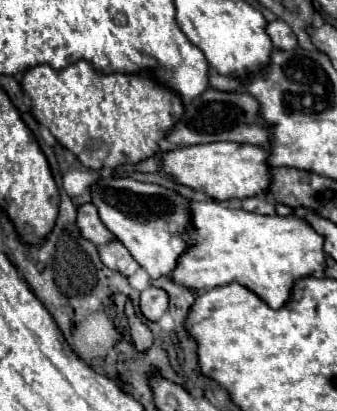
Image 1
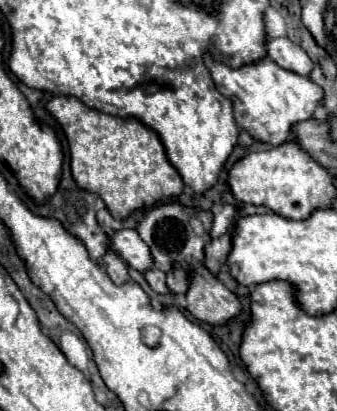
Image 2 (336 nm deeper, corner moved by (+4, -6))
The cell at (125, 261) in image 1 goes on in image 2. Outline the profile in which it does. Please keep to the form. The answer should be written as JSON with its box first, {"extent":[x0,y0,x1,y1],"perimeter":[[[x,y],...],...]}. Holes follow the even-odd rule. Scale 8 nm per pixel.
{"extent":[145,268,171,294],"perimeter":[[[151,268],[145,272],[145,278],[149,282],[149,286],[159,292],[159,294],[171,294],[171,290],[167,288],[167,282],[165,282],[165,272],[161,272],[159,268]]]}

